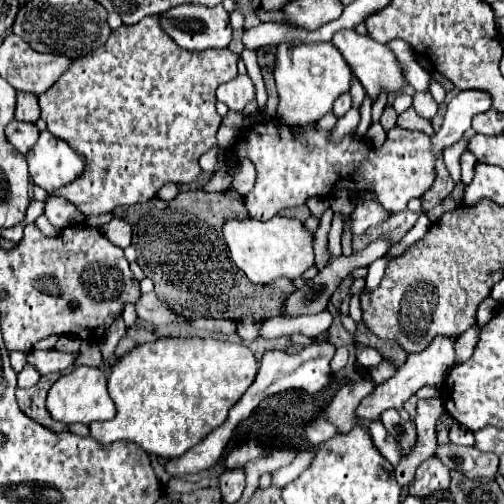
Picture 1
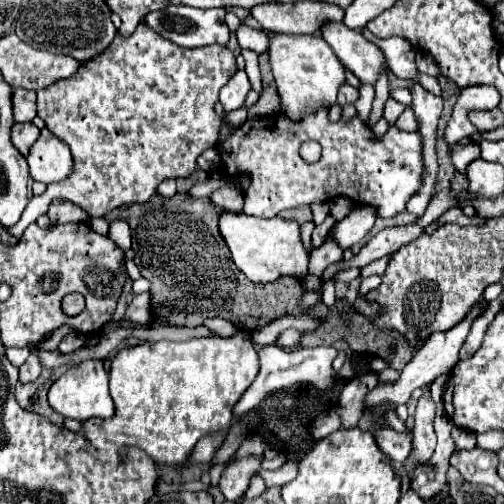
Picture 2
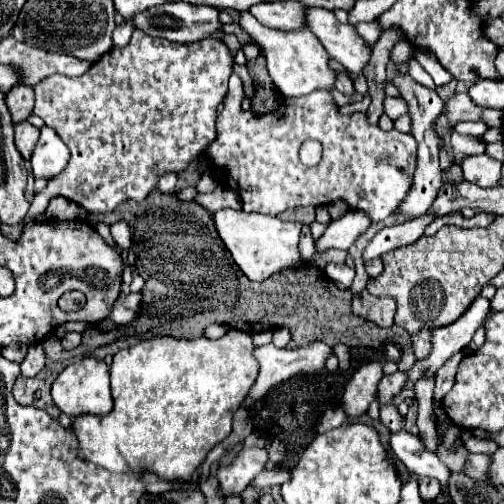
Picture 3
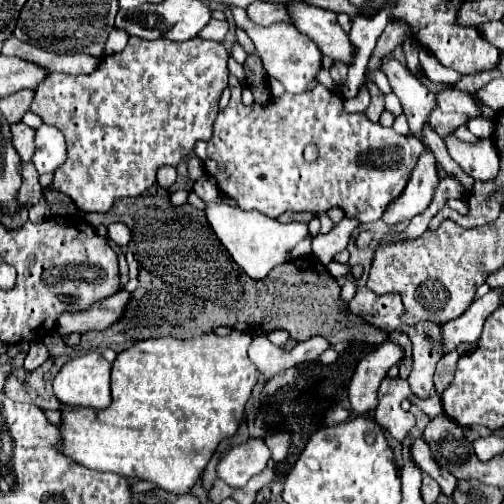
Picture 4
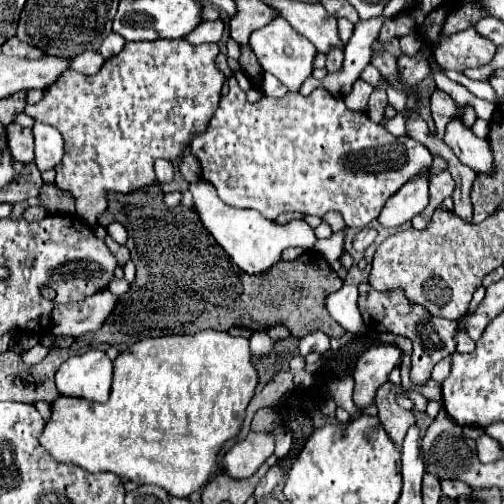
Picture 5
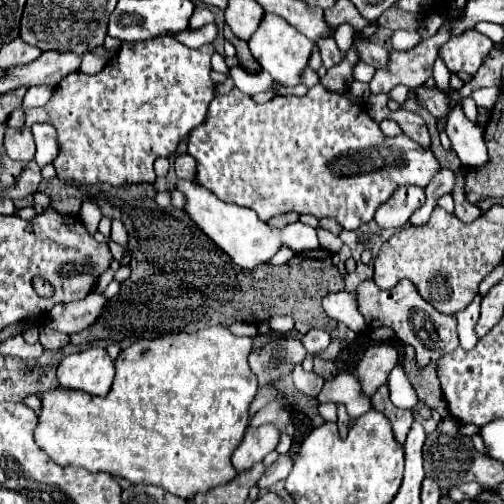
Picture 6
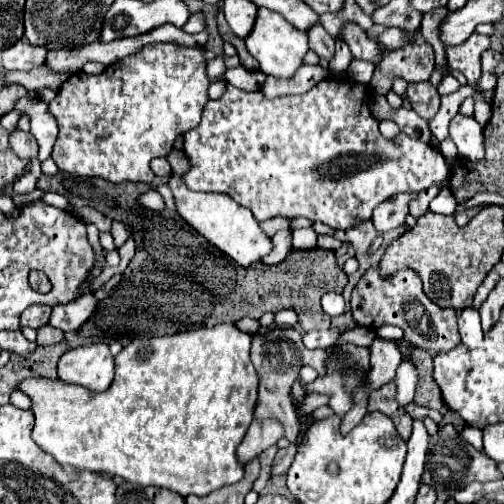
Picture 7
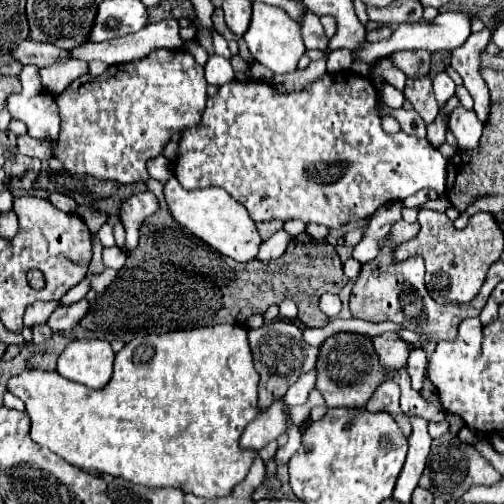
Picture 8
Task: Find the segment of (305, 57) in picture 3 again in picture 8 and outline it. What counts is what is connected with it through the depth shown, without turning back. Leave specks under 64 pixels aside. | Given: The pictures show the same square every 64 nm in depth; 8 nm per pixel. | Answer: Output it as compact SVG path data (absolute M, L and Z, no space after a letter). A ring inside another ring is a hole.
M254 2L254 12L252 12L252 22L248 32L244 34L244 42L250 48L250 54L268 70L272 70L274 74L288 74L294 72L298 66L298 60L302 58L302 54L306 52L304 48L304 40L300 34L300 26L290 20L290 16L276 8L276 6L268 6L262 2Z

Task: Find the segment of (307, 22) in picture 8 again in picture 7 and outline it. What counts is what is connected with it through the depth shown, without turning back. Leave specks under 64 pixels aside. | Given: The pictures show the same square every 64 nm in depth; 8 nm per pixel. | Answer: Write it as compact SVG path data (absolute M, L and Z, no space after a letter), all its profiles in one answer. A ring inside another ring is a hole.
M320 24L308 32L308 38L310 38L310 50L314 50L320 58L330 62L334 56L334 38Z

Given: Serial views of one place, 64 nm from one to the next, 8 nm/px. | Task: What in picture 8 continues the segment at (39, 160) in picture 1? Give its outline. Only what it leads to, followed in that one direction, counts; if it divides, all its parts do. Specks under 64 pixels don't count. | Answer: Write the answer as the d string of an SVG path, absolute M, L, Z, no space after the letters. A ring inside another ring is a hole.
M36 66L22 68L22 92L8 98L8 112L28 126L32 138L56 140L60 130L58 106L54 96L40 84Z

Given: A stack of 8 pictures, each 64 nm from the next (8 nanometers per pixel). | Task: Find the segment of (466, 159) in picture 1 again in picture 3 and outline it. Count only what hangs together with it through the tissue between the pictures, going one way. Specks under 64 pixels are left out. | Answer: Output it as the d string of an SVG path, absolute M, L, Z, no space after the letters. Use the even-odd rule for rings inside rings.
M452 134L450 140L450 148L452 148L452 156L456 164L462 164L464 158L474 156L474 154L484 154L484 142L480 138L474 136L460 136L460 134Z

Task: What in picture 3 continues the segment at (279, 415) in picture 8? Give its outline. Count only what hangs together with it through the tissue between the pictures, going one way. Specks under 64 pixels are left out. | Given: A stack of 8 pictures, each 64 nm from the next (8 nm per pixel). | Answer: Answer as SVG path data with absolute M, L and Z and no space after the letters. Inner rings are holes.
M242 448L238 456L228 466L220 466L218 482L224 496L238 496L254 480L254 476L264 470L268 452L264 448Z

